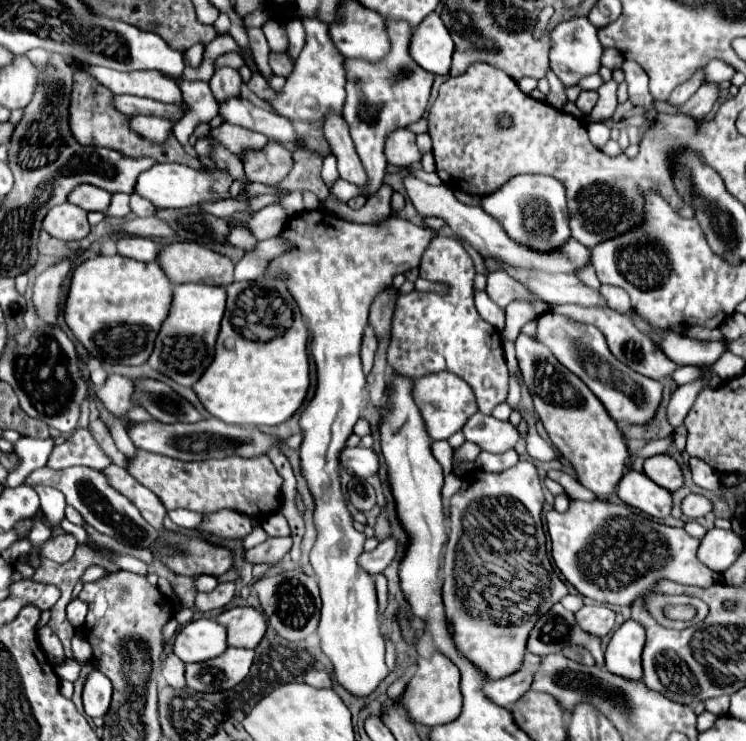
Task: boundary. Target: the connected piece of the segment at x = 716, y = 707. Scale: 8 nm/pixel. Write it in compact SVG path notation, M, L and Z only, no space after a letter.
M715 697L715 699L707 699L705 701L705 709L715 713L715 715L723 715L729 711L729 697Z

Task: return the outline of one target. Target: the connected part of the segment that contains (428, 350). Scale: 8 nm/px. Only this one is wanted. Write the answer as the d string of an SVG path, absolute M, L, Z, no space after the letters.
M435 237L424 252L419 277L449 286L449 293L419 293L401 295L393 317L393 337L387 351L387 361L393 371L401 371L411 379L429 373L451 371L465 379L477 397L479 411L489 415L495 405L507 399L507 363L497 331L479 317L473 303L474 263L461 243L451 237Z

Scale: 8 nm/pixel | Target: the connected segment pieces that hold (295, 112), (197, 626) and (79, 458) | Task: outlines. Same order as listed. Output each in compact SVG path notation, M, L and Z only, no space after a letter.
M301 19L305 27L305 45L297 57L293 75L287 77L281 91L275 91L267 85L267 81L261 75L253 75L249 81L249 89L259 95L263 101L267 101L275 113L283 115L291 121L321 121L325 111L341 111L345 103L345 69L343 69L343 55L335 49L327 23L321 19Z
M201 617L187 623L173 639L173 653L185 663L213 659L225 649L227 629L209 617Z
M77 429L63 445L53 449L47 467L63 469L69 465L89 465L93 469L105 469L111 463L113 461L99 447L89 429Z

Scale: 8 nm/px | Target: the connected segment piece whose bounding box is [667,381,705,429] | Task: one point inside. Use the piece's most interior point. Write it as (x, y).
(681, 401)

